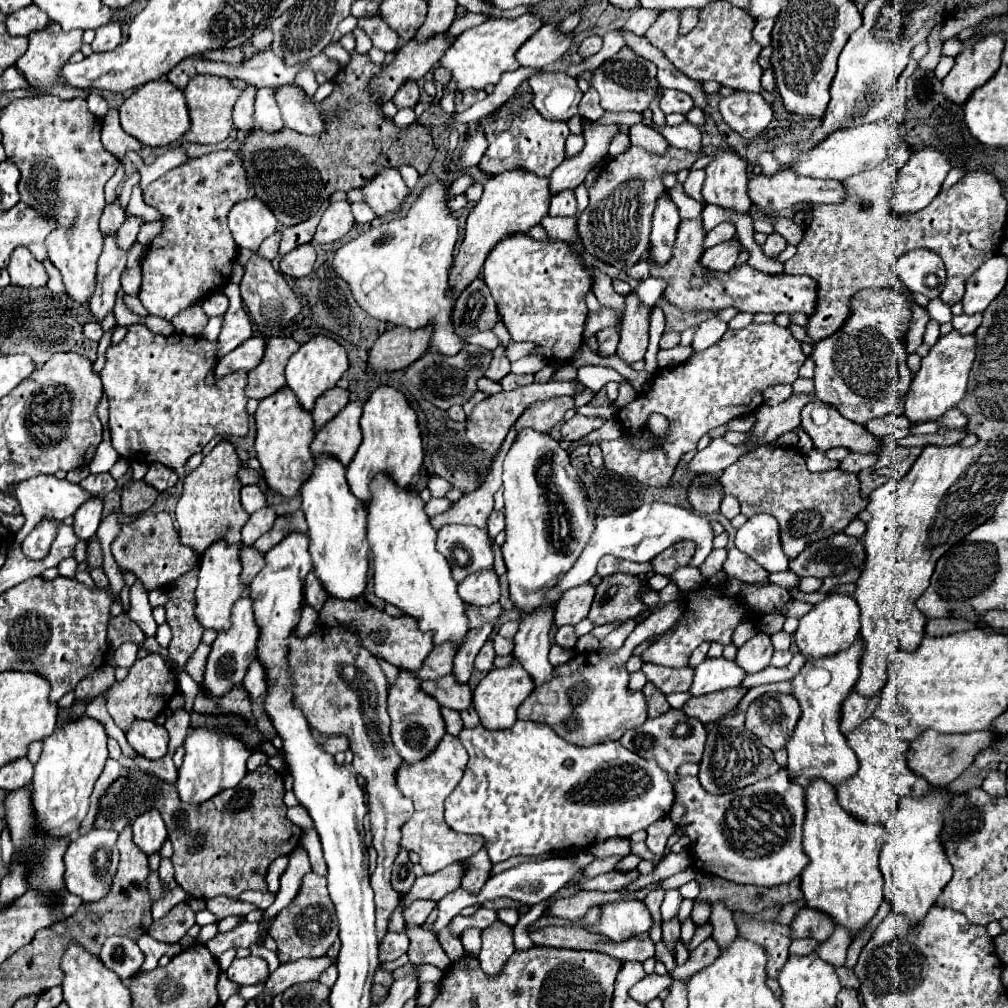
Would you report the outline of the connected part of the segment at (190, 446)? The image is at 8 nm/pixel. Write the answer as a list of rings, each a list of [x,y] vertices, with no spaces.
[[[144,324],[128,326],[126,338],[118,346],[110,346],[106,352],[106,366],[100,374],[104,392],[110,398],[110,436],[112,446],[122,458],[138,462],[160,462],[172,468],[178,478],[188,476],[186,462],[192,454],[202,452],[202,448],[218,434],[246,436],[248,434],[248,412],[244,394],[248,384],[246,372],[232,372],[216,380],[216,384],[206,384],[206,374],[218,364],[218,342],[208,342],[204,336],[158,336],[150,332]]]

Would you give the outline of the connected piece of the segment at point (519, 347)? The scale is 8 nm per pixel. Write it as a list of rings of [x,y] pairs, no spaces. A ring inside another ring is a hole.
[[[512,342],[512,344],[506,348],[506,358],[508,358],[510,362],[514,362],[514,360],[518,360],[518,358],[522,358],[522,356],[528,356],[532,350],[534,350],[534,344],[530,344],[530,342]]]

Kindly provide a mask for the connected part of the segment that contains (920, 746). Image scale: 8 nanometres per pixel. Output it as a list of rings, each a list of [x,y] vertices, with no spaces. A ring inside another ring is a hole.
[[[926,730],[922,736],[918,736],[916,740],[910,742],[906,760],[908,760],[908,768],[926,778],[930,784],[946,788],[952,780],[956,780],[976,758],[976,754],[980,754],[982,750],[990,748],[994,742],[998,740],[998,734],[994,732],[968,732],[968,734],[938,734],[934,730]]]

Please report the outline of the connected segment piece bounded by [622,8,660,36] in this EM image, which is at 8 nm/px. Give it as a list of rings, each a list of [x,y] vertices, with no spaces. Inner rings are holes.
[[[638,8],[638,10],[634,10],[634,14],[626,20],[626,24],[624,24],[622,28],[628,30],[628,32],[632,32],[632,34],[644,36],[646,30],[652,26],[652,22],[658,18],[658,14],[660,14],[660,12],[656,12],[656,10],[648,12],[648,10],[644,10],[644,8]]]

